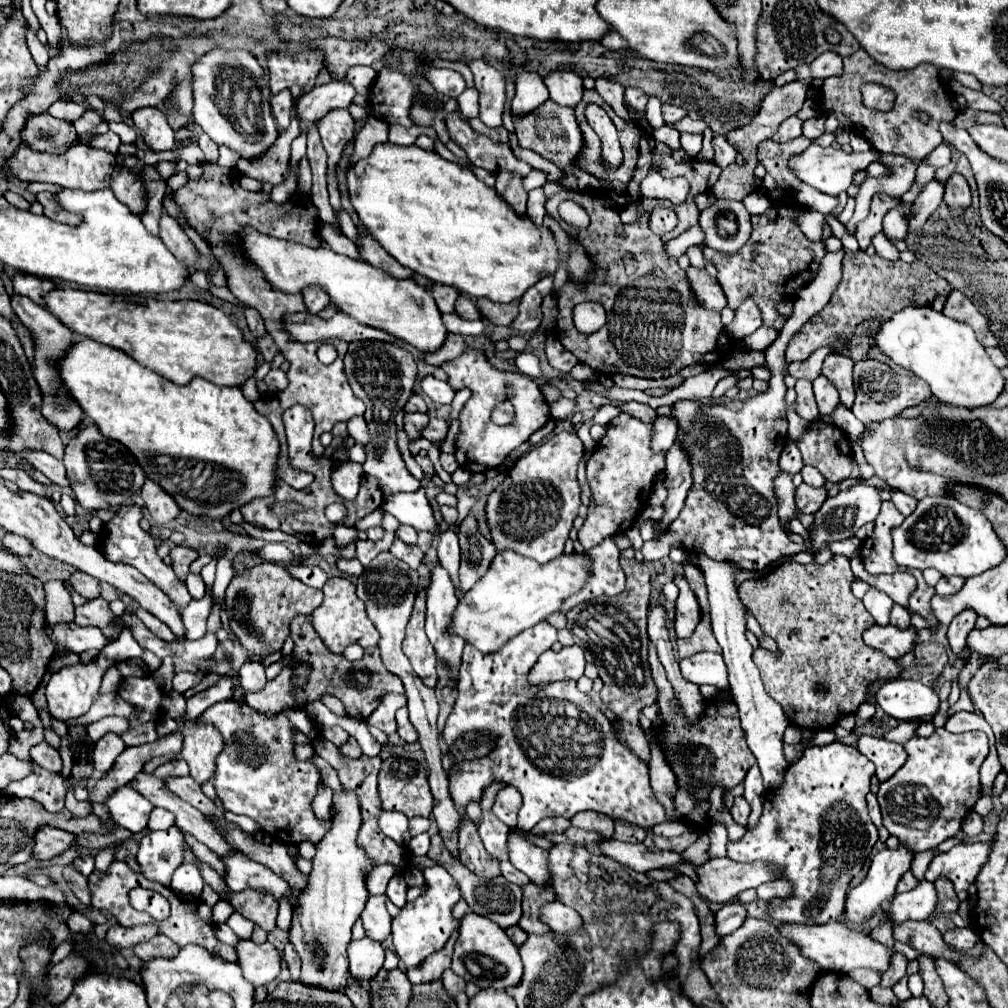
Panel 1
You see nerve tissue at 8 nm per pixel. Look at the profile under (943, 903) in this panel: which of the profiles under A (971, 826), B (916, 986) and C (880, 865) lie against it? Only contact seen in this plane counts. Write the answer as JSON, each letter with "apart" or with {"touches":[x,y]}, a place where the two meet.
{"A":"apart","B":"apart","C":"apart"}

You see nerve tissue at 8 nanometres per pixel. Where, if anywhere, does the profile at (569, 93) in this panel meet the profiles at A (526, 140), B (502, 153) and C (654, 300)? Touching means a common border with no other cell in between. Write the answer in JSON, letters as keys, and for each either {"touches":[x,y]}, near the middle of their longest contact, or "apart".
{"A":{"touches":[559,105]},"B":"apart","C":{"touches":[581,98]}}

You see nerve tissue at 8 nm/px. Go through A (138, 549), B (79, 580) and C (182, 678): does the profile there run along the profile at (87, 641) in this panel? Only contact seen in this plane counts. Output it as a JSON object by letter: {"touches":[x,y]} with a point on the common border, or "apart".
{"A":"apart","B":"apart","C":"apart"}

